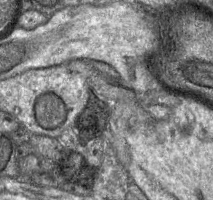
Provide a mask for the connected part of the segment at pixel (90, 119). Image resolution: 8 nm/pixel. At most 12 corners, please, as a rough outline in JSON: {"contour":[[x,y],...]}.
{"contour":[[91,92],[75,120],[83,142],[104,137],[111,102]]}

